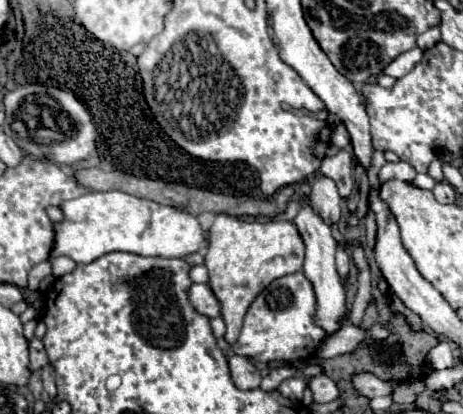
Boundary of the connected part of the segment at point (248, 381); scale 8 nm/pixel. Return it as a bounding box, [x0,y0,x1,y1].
[229,355,261,389]

